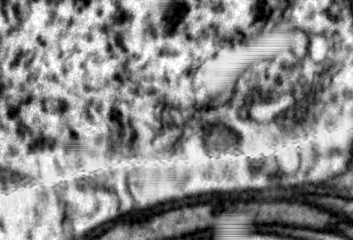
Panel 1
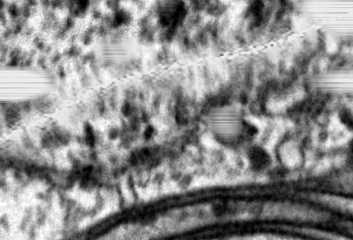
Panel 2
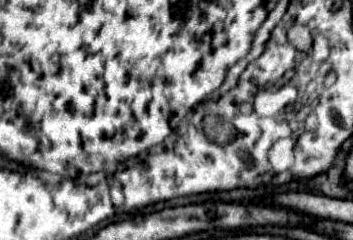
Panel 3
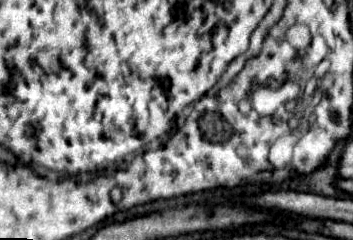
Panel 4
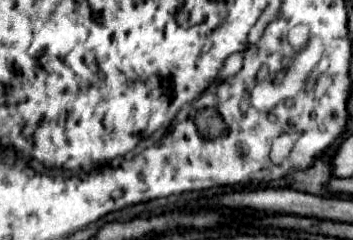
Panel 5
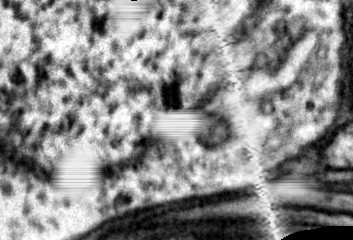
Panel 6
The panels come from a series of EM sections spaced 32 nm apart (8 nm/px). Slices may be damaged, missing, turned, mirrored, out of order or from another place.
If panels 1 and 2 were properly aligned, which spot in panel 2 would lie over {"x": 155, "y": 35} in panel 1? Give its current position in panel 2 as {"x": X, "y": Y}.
{"x": 152, "y": 38}

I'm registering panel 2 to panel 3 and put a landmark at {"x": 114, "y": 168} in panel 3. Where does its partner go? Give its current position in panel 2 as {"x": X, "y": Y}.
{"x": 123, "y": 164}

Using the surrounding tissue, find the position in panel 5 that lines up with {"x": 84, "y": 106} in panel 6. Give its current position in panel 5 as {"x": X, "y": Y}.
{"x": 81, "y": 97}

